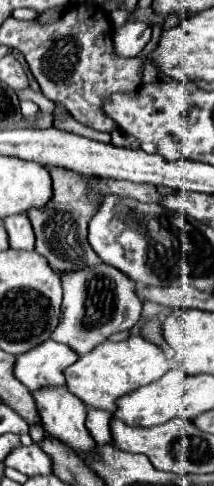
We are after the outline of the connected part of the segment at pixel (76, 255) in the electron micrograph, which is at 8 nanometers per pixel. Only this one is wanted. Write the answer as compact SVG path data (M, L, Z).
M46 166L46 170L52 176L52 198L46 206L30 208L26 214L28 214L28 220L36 234L36 252L42 254L56 272L84 268L84 266L100 262L100 258L88 244L86 228L88 228L88 222L92 220L92 216L98 212L100 202L108 194L118 194L122 198L134 198L134 200L146 202L146 204L162 202L162 194L158 192L158 188L154 184L134 184L134 182L126 182L126 180L84 176L80 172L72 172L68 168L56 168L56 166Z

